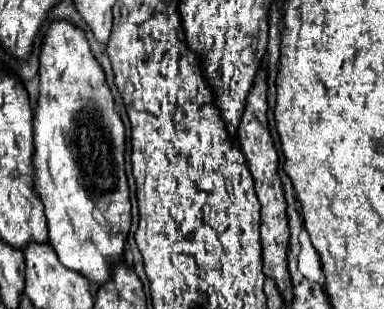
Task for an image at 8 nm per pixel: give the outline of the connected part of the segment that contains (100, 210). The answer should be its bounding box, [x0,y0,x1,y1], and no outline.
[33,20,131,286]

